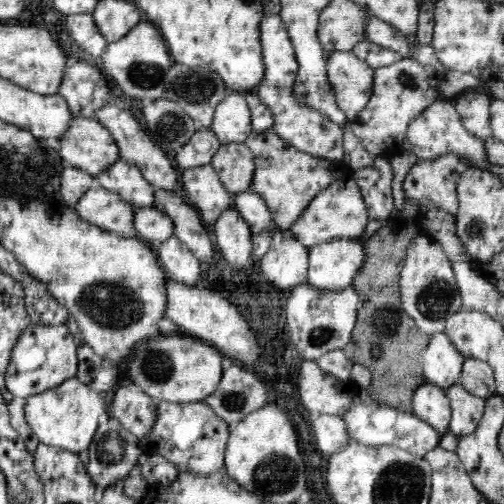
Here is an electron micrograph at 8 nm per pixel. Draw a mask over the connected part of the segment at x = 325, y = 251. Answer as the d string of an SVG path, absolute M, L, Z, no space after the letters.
M336 239L312 245L307 252L307 284L330 291L348 288L364 259L361 239Z

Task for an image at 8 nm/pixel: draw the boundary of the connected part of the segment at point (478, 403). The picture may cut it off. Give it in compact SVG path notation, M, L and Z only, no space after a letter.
M460 384L450 386L446 392L452 407L449 431L456 437L472 435L484 415L486 399L470 394Z

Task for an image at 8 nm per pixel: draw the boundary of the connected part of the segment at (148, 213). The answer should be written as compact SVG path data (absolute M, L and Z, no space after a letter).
M154 206L133 207L133 215L136 237L152 247L174 235L174 223L170 217Z

